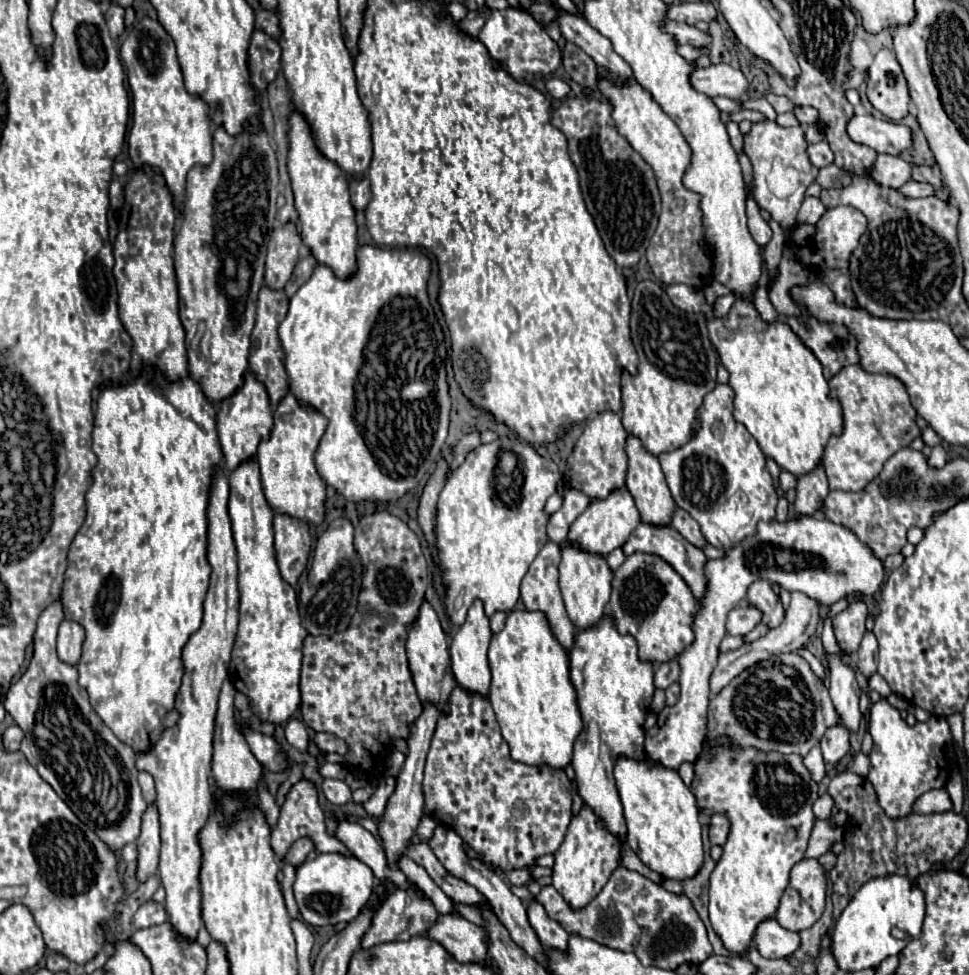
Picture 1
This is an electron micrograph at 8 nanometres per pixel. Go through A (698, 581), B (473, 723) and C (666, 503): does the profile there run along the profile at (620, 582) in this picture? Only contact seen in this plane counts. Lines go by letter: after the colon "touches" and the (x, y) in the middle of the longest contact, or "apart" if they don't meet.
A: touches (670, 566)
B: apart
C: apart

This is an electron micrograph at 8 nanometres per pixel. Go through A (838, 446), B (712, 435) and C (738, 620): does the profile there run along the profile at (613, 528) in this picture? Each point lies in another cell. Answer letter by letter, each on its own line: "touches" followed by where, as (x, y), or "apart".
A: apart
B: apart
C: apart

